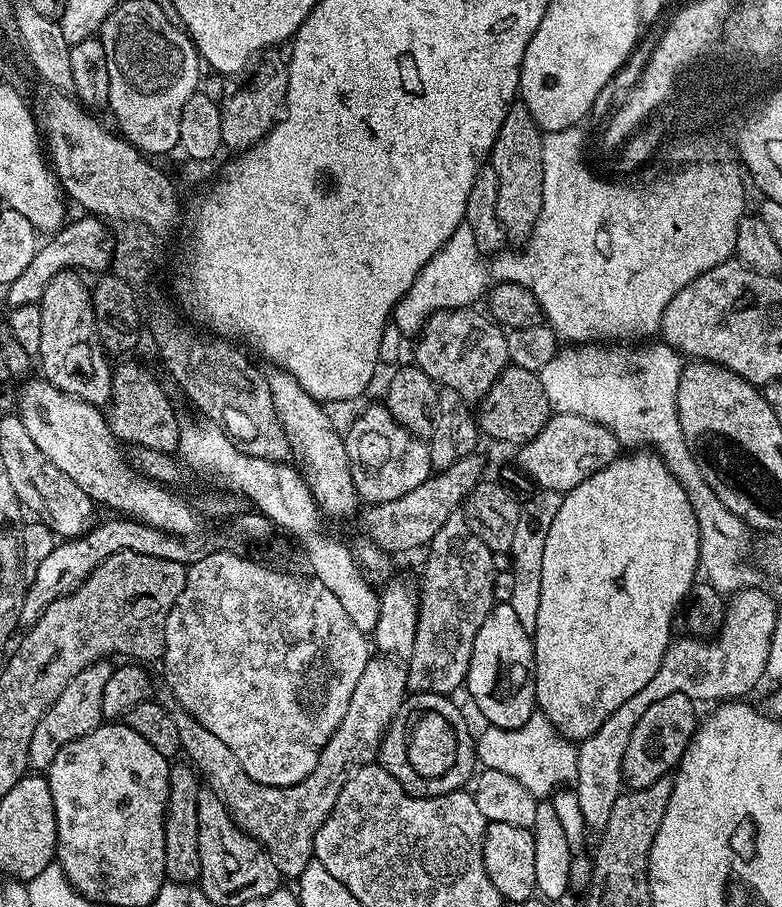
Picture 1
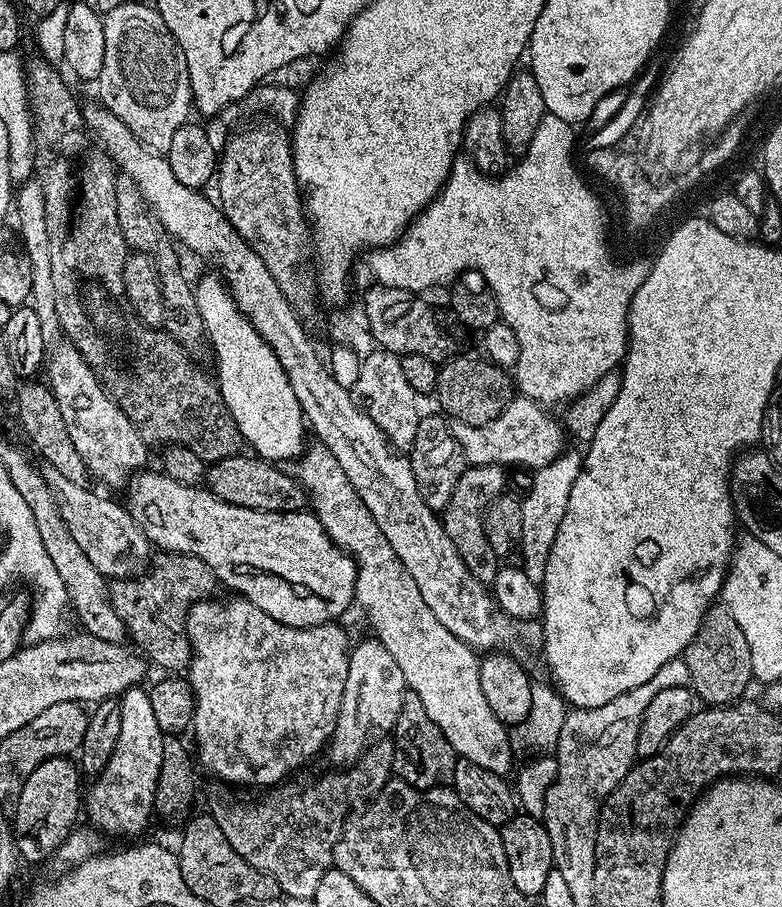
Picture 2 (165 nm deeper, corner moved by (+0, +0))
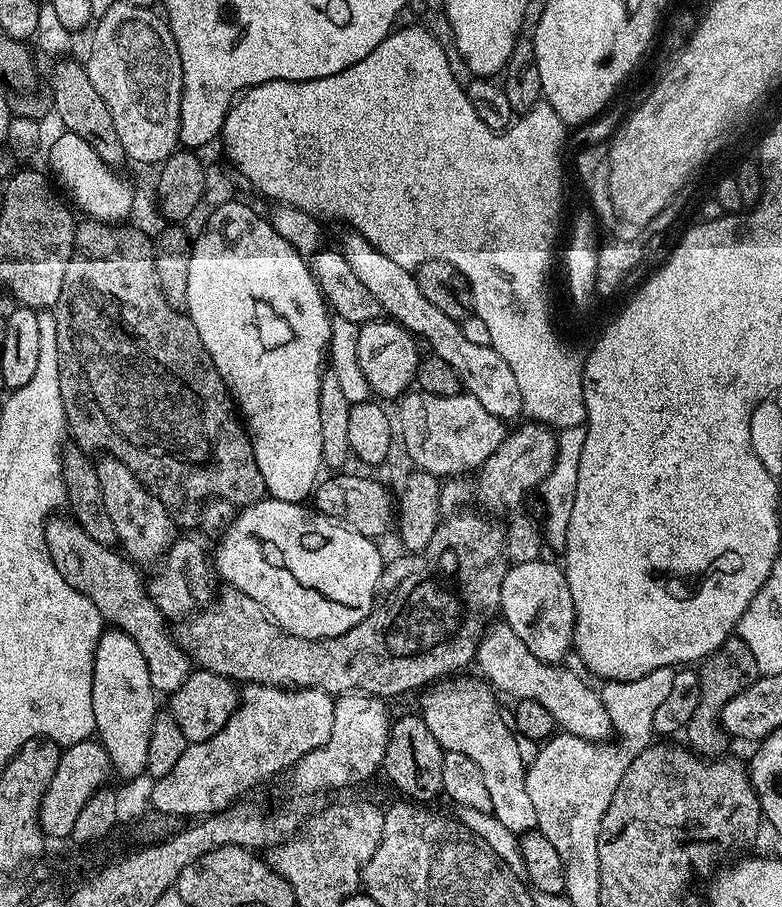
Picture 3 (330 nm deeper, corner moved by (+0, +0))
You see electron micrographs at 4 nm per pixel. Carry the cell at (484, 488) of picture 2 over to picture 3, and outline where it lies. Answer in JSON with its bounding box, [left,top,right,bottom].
[474,422,557,514]

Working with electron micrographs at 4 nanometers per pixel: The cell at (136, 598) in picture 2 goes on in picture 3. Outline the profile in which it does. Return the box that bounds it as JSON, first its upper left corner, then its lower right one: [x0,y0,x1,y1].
[174,478,510,698]

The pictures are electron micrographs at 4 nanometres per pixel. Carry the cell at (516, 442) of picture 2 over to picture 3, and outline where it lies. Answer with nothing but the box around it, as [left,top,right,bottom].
[398,390,506,478]

